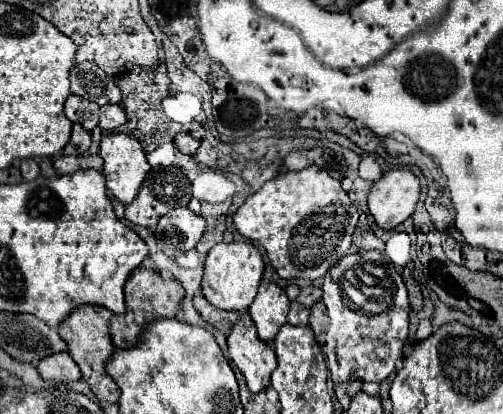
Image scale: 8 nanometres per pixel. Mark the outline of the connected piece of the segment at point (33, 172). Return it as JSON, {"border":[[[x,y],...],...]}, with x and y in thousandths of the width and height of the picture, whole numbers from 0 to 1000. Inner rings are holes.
{"border":[[[48,382],[40,391],[40,415],[48,425],[48,435],[68,435],[76,420],[80,420],[80,406],[76,406],[76,391],[68,382]]]}

